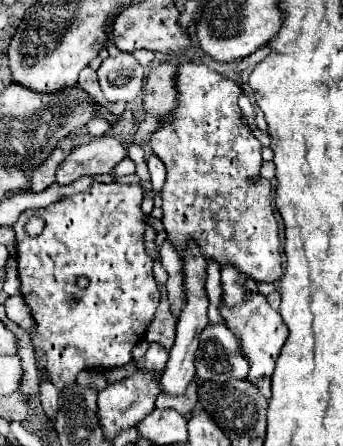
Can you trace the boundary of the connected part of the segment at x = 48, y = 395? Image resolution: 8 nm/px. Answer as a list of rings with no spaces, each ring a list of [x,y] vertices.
[[[39,370],[39,376],[41,376],[41,394],[39,394],[39,400],[41,400],[41,406],[43,406],[45,414],[53,422],[55,416],[57,416],[57,410],[59,410],[59,404],[57,404],[59,390],[49,380],[43,378],[43,370]]]

